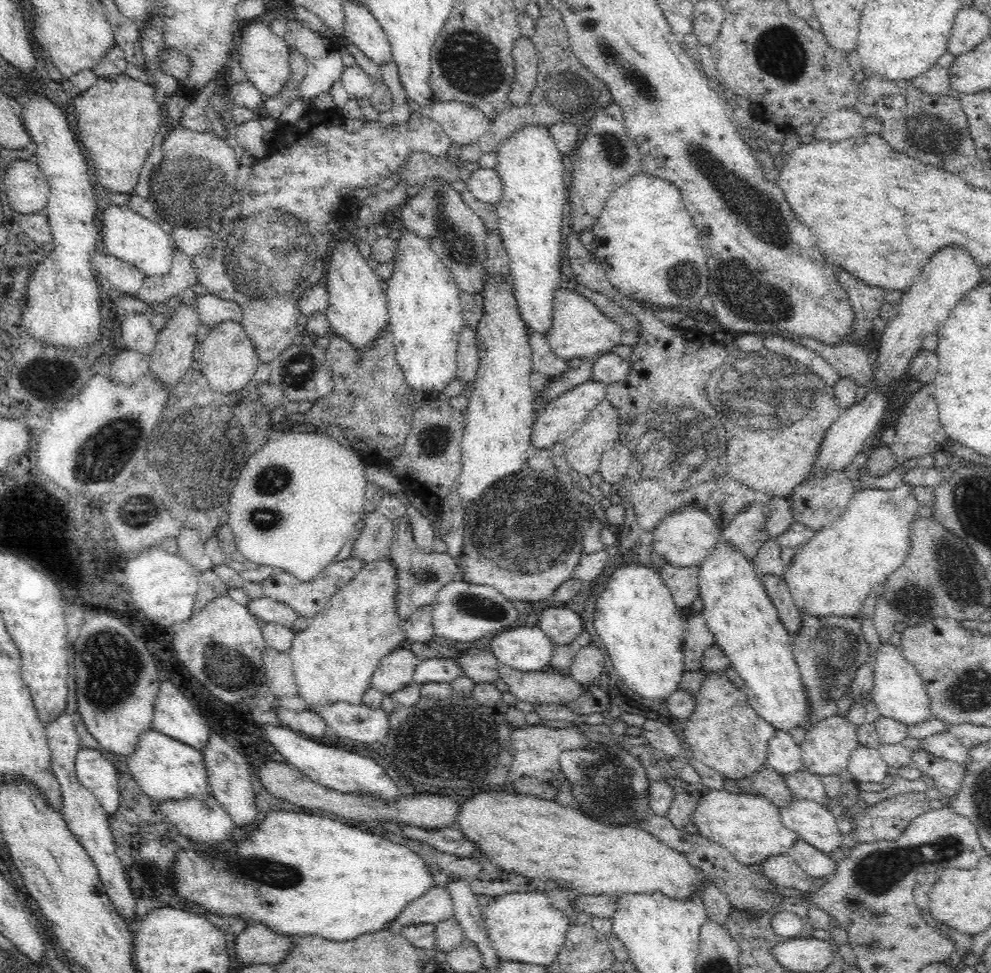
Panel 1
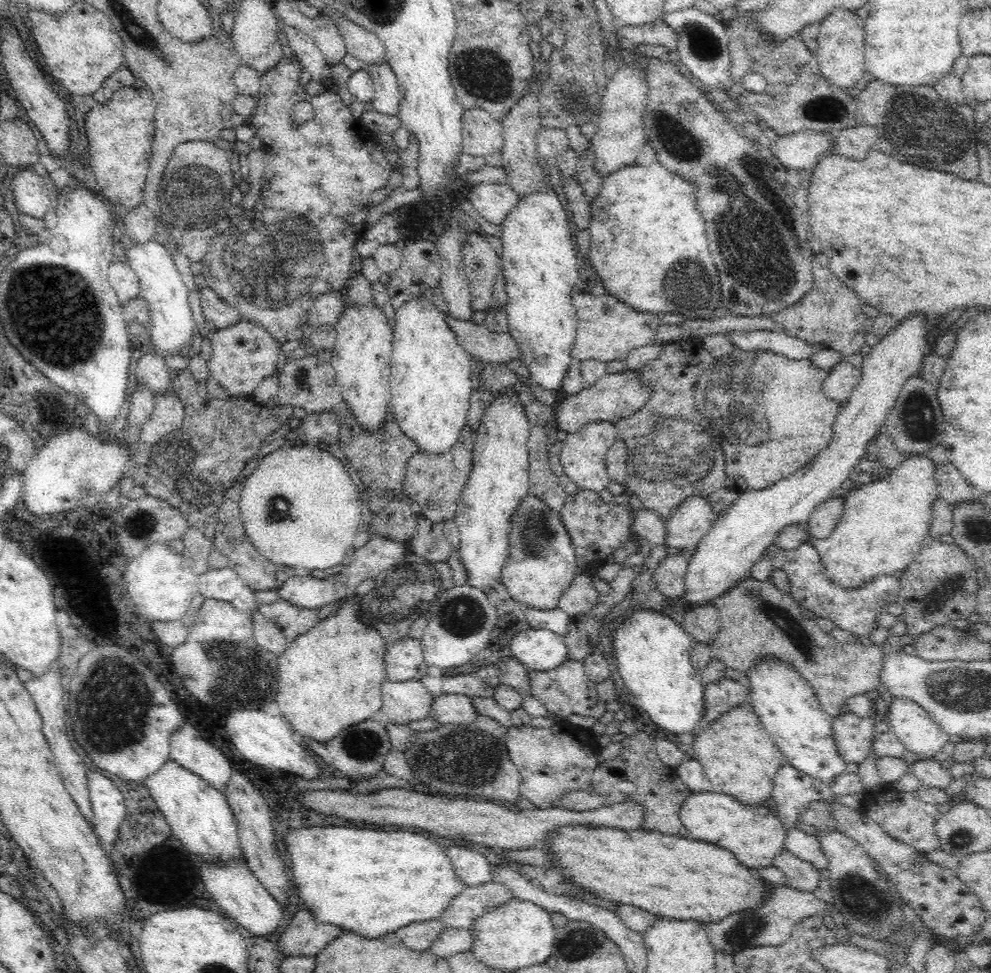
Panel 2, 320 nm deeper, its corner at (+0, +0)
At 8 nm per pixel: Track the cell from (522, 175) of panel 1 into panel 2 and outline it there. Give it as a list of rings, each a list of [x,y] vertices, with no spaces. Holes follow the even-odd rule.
[[[551,188],[523,196],[505,216],[501,224],[503,244],[501,271],[507,294],[505,312],[508,331],[518,345],[522,364],[527,368],[529,380],[547,392],[560,395],[566,371],[572,366],[571,350],[577,333],[577,310],[572,295],[573,286],[579,279],[578,257],[572,243],[566,211]]]

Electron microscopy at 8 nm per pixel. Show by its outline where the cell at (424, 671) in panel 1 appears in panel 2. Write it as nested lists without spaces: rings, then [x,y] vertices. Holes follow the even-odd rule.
[[[488,666],[472,674],[442,677],[424,675],[421,681],[432,696],[461,694],[470,698],[492,698],[501,685],[498,666]]]

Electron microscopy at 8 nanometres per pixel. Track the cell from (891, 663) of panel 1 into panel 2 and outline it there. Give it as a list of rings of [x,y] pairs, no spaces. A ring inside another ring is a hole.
[[[893,698],[889,709],[891,731],[900,739],[906,751],[915,755],[916,760],[930,759],[948,742],[950,736],[944,732],[930,713],[916,704],[916,701],[906,698]]]

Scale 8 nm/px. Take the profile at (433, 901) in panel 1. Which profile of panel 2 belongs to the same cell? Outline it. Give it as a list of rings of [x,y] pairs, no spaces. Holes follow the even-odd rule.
[[[488,881],[477,886],[468,886],[462,890],[460,896],[451,901],[440,919],[446,927],[470,929],[478,917],[512,898],[509,889],[500,883]]]

